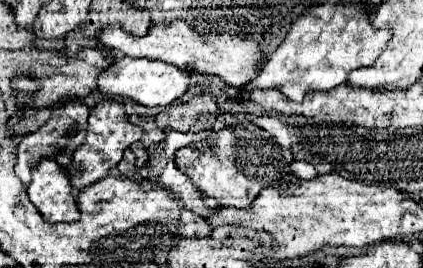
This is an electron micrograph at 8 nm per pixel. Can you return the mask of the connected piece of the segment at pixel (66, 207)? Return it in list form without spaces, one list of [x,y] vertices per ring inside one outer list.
[[[43,159],[43,163],[37,165],[27,195],[49,223],[79,221],[79,209],[71,195],[69,175],[55,159]]]

